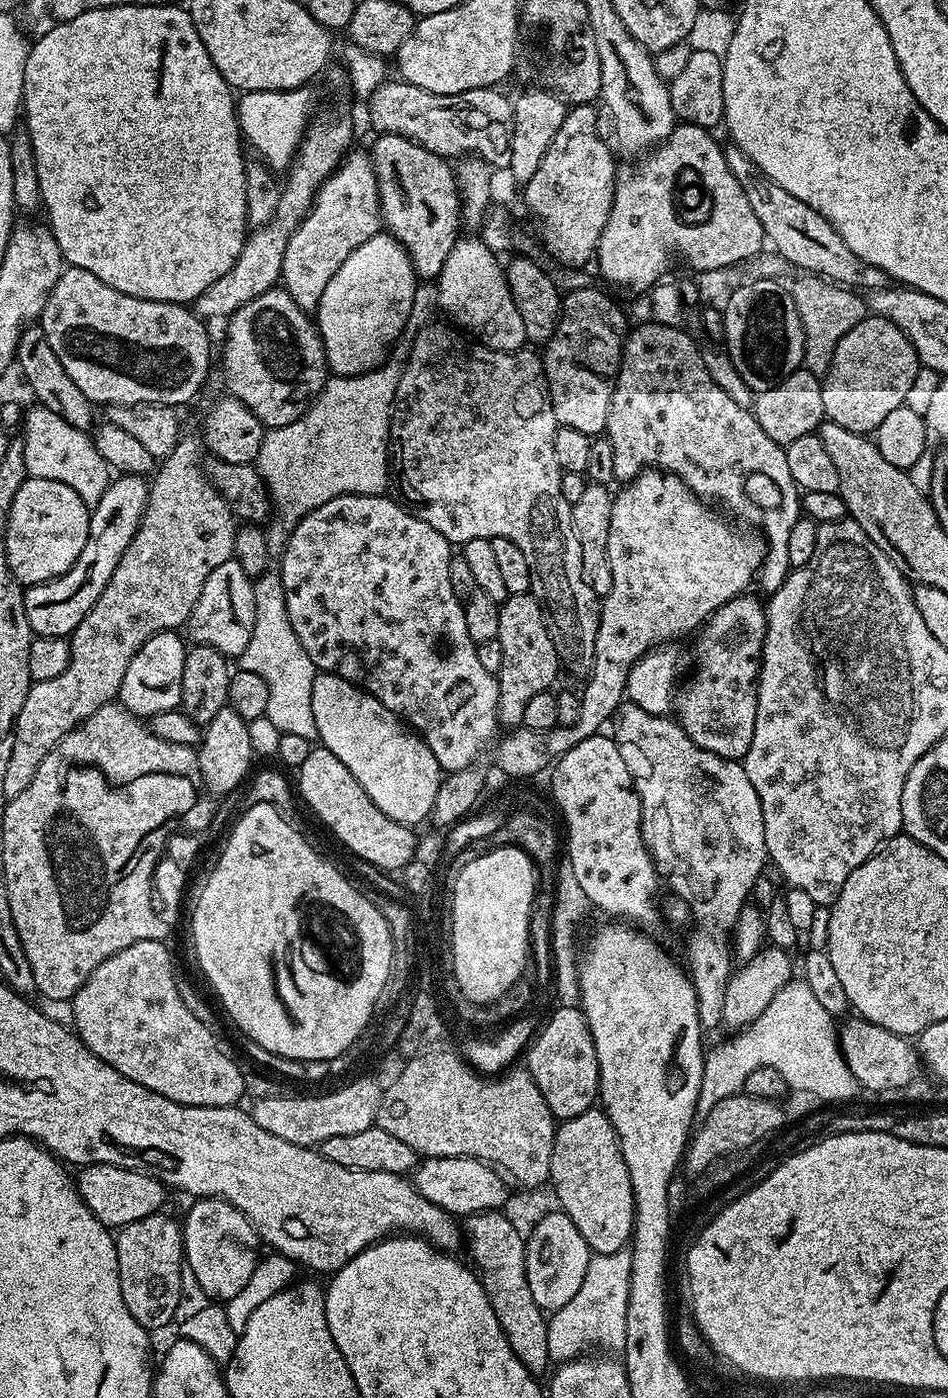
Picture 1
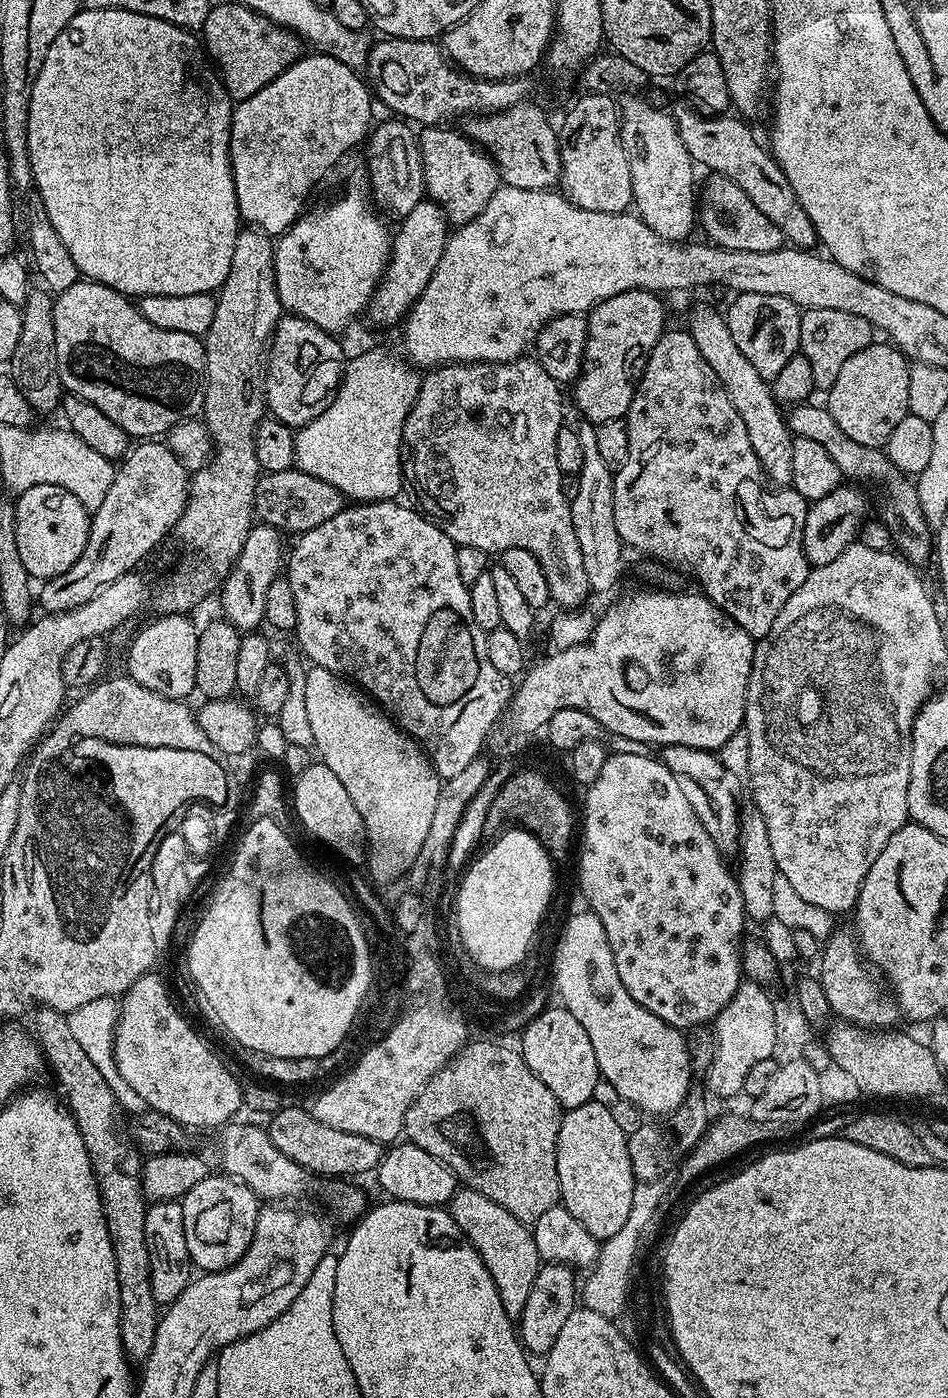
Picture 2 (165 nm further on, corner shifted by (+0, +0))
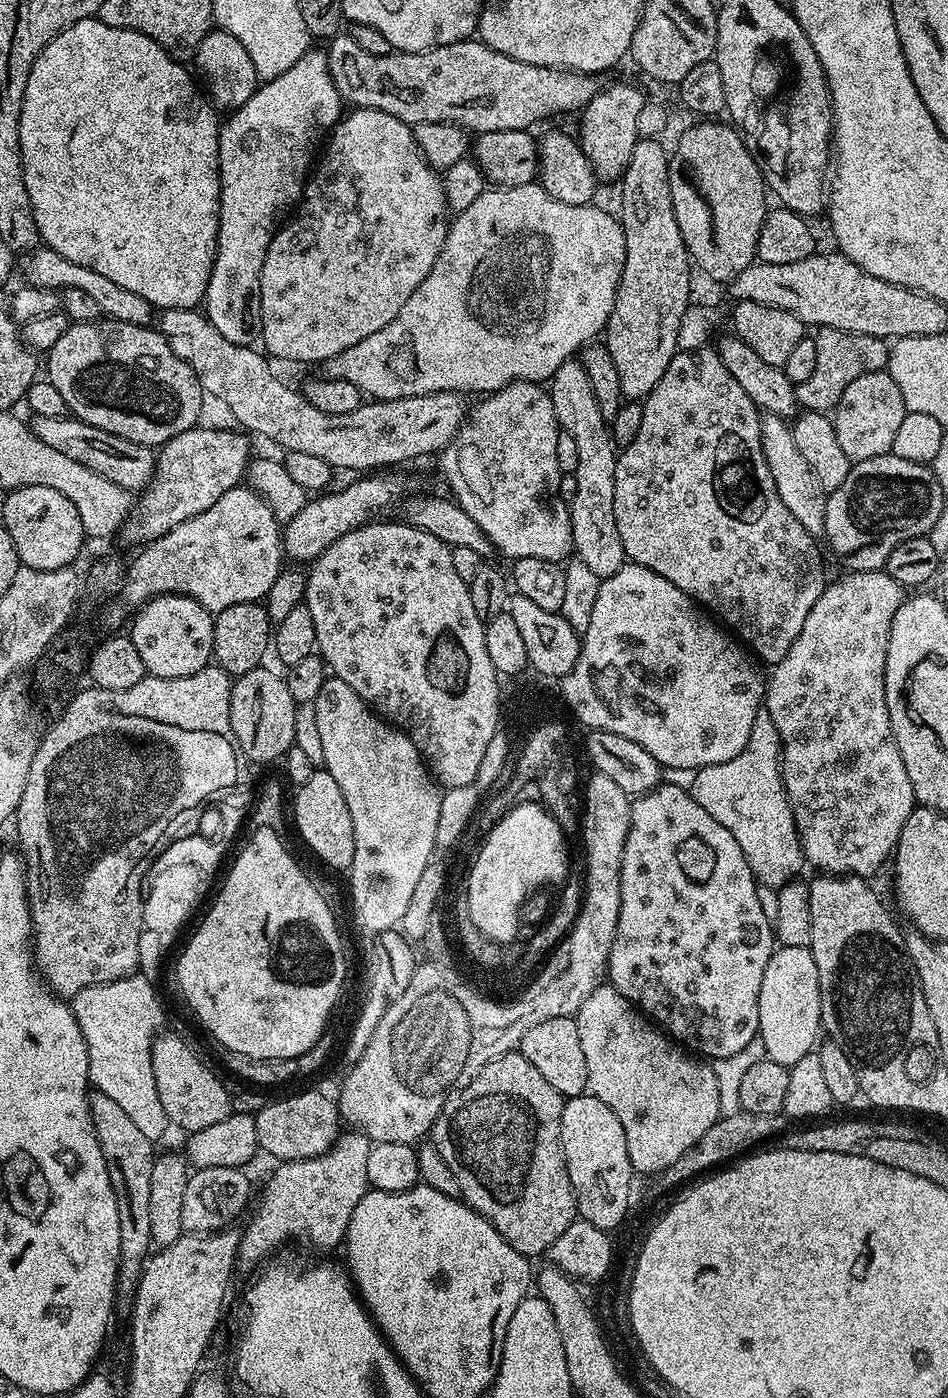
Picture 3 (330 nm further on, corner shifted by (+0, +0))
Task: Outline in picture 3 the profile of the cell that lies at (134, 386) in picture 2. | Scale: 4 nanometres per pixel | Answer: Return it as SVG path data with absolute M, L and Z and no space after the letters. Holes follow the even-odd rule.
M107 318L72 322L66 334L62 334L62 338L58 338L58 342L48 349L46 359L46 379L62 394L67 411L75 419L98 426L98 430L118 434L118 438L126 438L130 442L163 446L170 438L197 427L199 420L196 419L206 401L204 388L194 370L190 370L190 366L186 366L174 350L170 350L166 338L155 327L143 328Z

